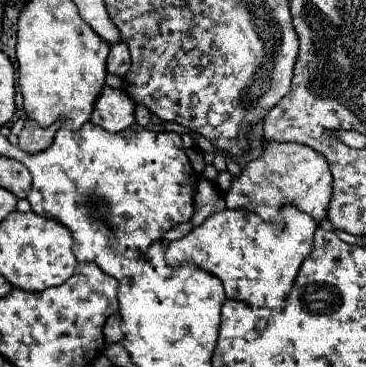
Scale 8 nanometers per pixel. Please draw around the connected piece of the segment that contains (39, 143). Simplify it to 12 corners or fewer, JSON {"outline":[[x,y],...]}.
{"outline":[[25,117],[19,147],[27,153],[47,149],[63,119],[37,127]]}

